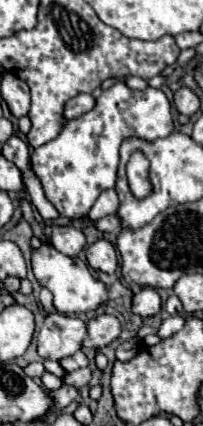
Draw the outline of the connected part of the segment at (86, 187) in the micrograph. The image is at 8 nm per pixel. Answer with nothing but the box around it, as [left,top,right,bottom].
[30,82,172,218]

